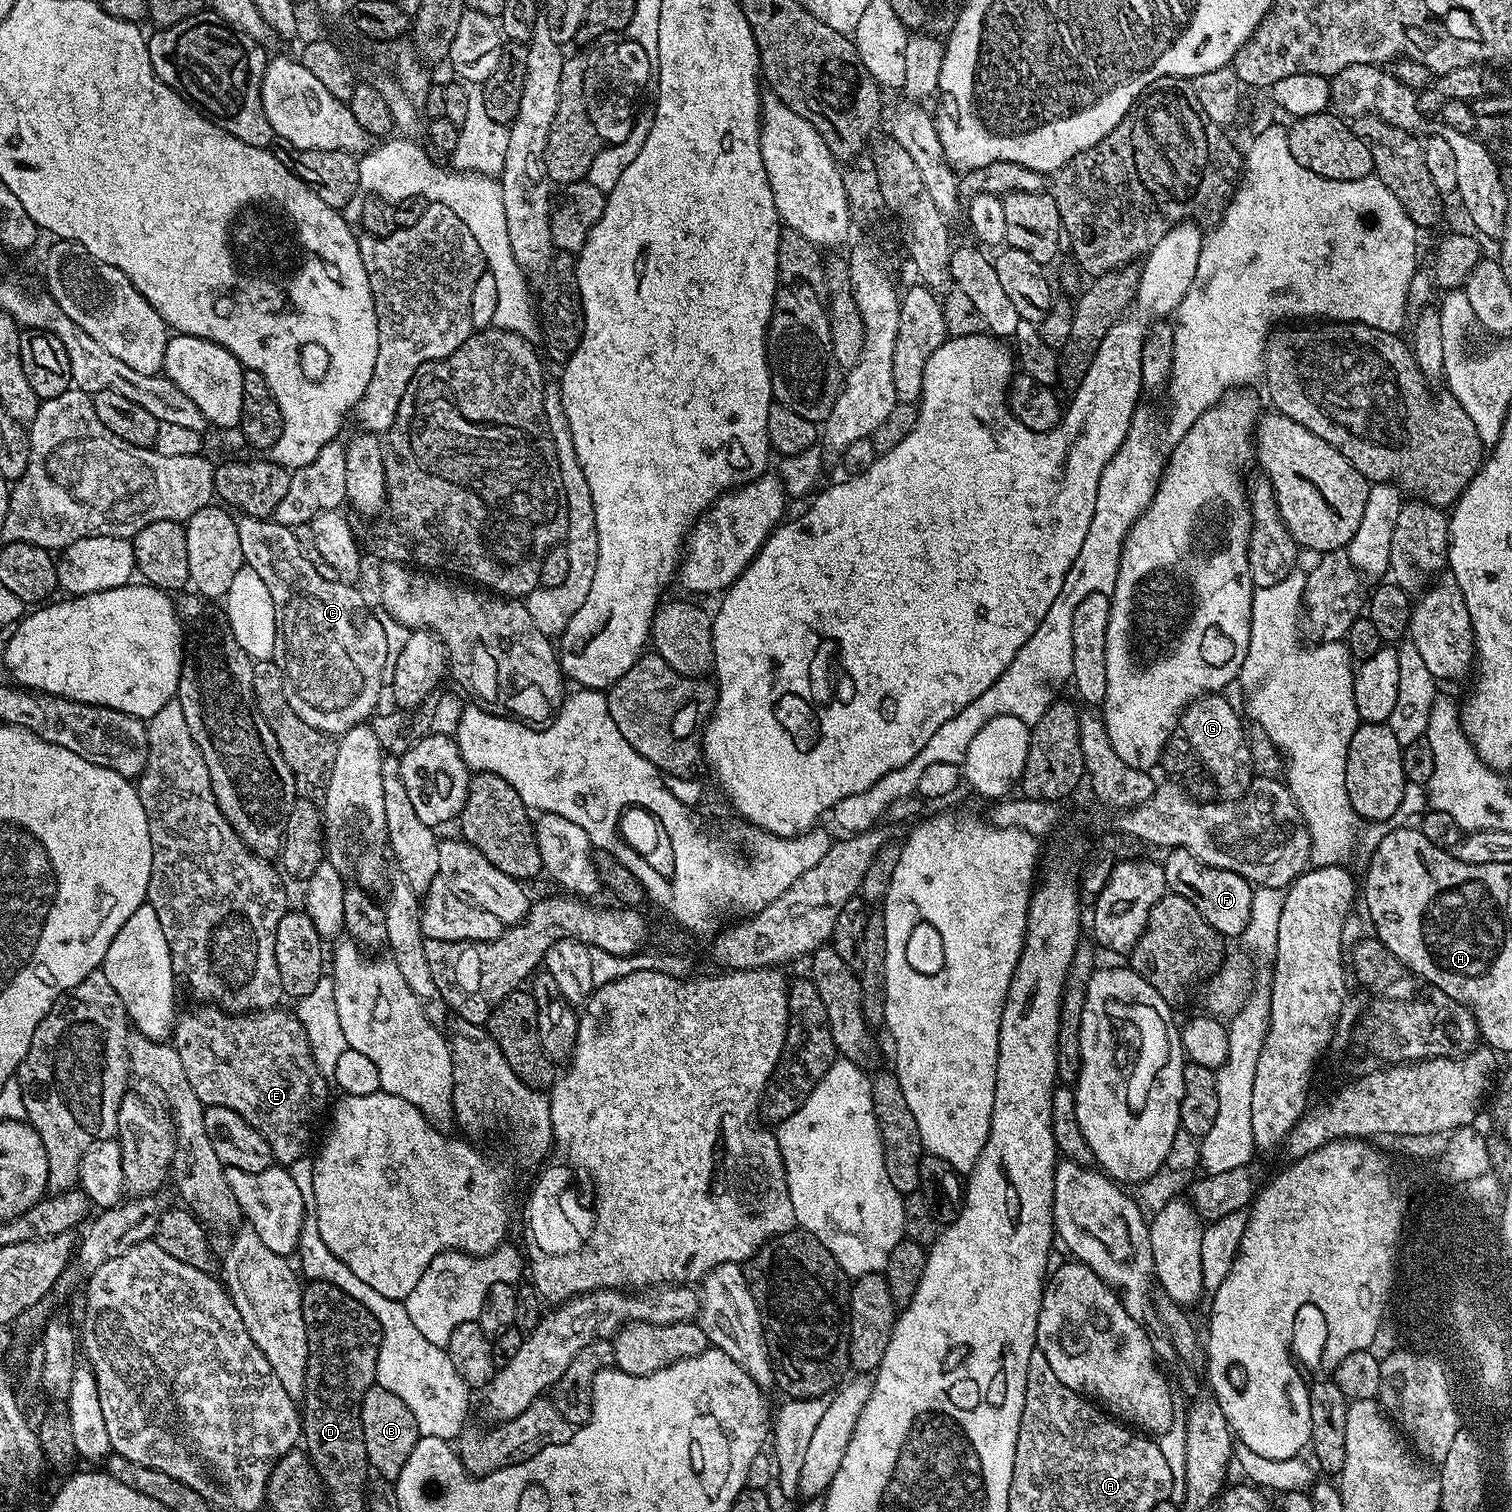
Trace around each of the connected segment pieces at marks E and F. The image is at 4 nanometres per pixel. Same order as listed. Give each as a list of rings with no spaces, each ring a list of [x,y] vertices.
[[[200,1002],[197,1005],[197,1008],[189,1012],[181,1011],[177,1015],[174,1045],[179,1058],[182,1058],[187,1081],[201,1103],[204,1106],[226,1106],[238,1113],[250,1126],[254,1126],[254,1130],[258,1130],[258,1134],[270,1142],[272,1159],[277,1165],[291,1166],[294,1161],[305,1159],[309,1155],[308,1147],[316,1136],[316,1127],[323,1116],[325,1119],[330,1108],[330,1080],[317,1064],[317,1058],[311,1052],[310,1038],[295,1011],[269,1010],[237,1014],[225,1012],[211,1002]]]
[[[1173,848],[1165,856],[1168,857],[1163,857],[1162,863],[1168,892],[1194,902],[1198,914],[1202,914],[1202,918],[1206,918],[1206,922],[1210,922],[1210,926],[1214,926],[1221,936],[1240,938],[1250,918],[1253,885],[1230,870],[1206,866],[1185,848]]]

